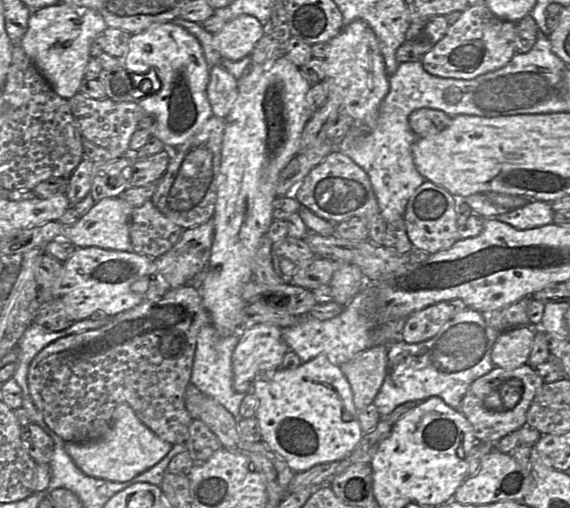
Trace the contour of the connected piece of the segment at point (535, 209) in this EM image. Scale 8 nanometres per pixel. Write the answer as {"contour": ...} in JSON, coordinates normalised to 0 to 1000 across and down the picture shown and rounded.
{"contour":[[[932,396],[918,407],[860,429],[893,441],[909,453],[923,453],[967,441],[972,421],[965,400]]]}

